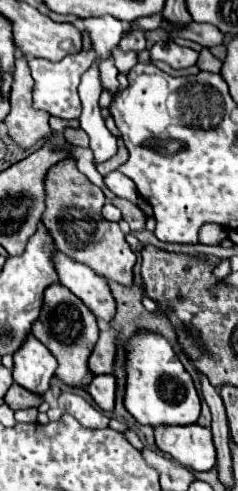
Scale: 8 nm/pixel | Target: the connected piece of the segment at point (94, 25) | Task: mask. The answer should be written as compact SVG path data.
M117 18L111 20L83 20L83 26L89 30L91 34L91 44L93 50L97 52L97 56L103 60L111 54L111 50L119 44L121 34L125 32L125 24L119 22Z

